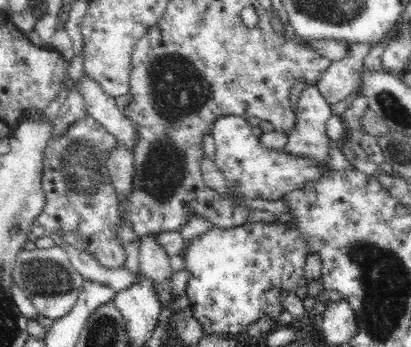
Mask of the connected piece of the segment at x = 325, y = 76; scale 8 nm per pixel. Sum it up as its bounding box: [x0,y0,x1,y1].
[317,43,372,105]

